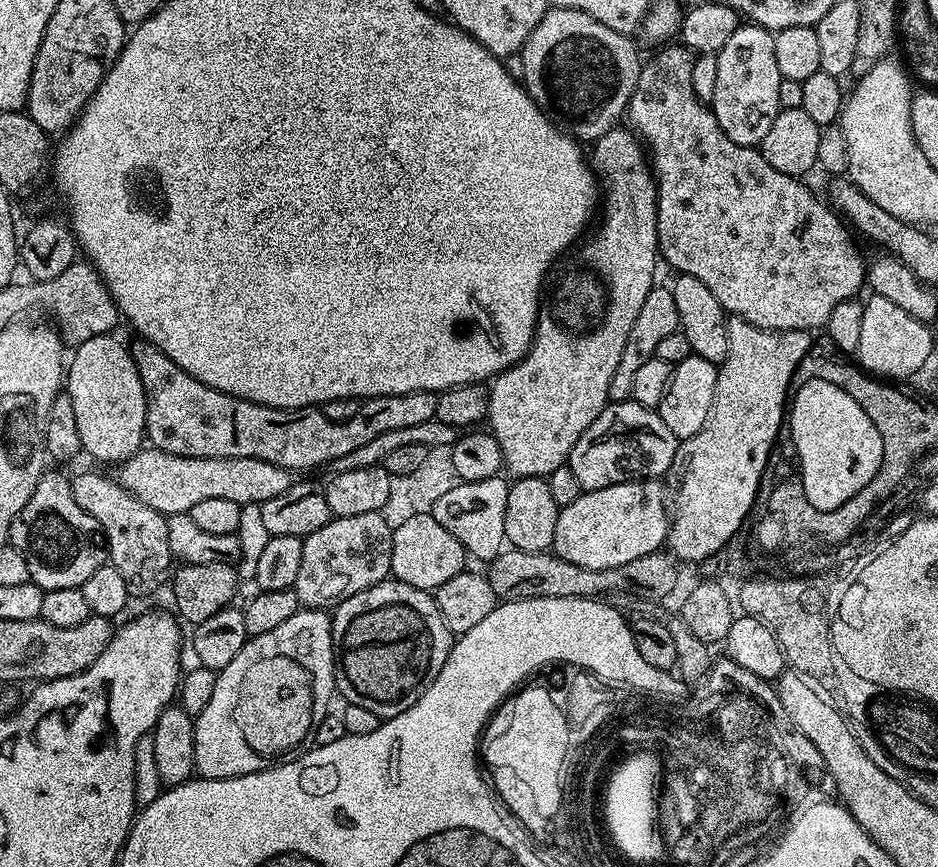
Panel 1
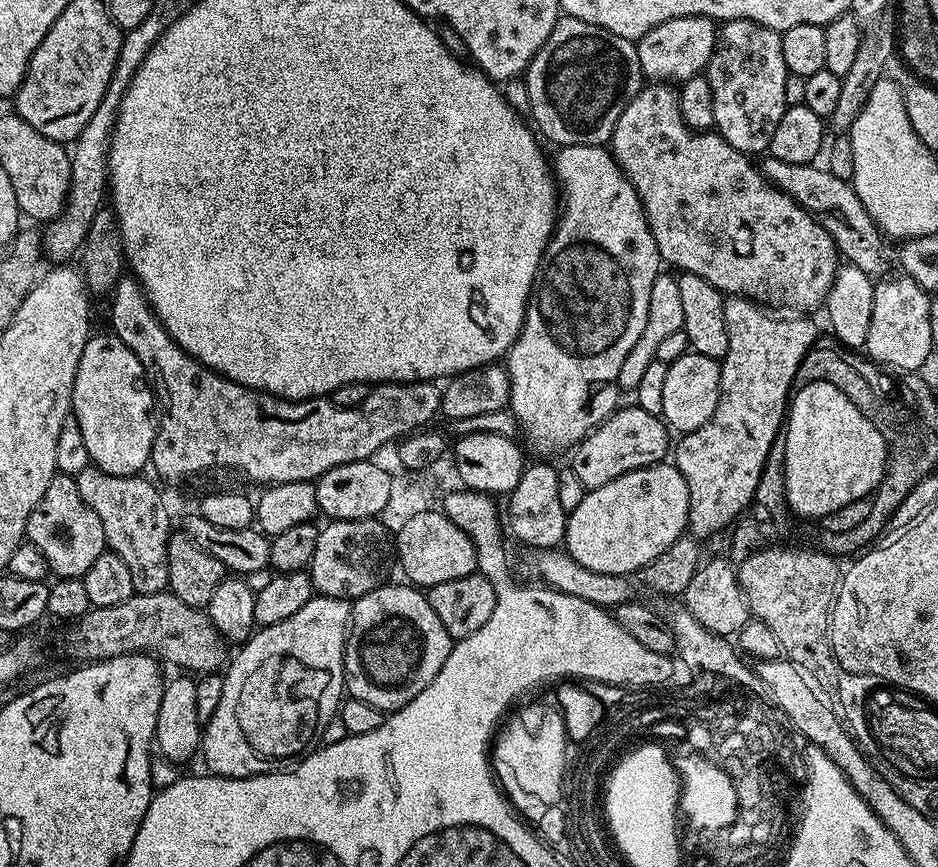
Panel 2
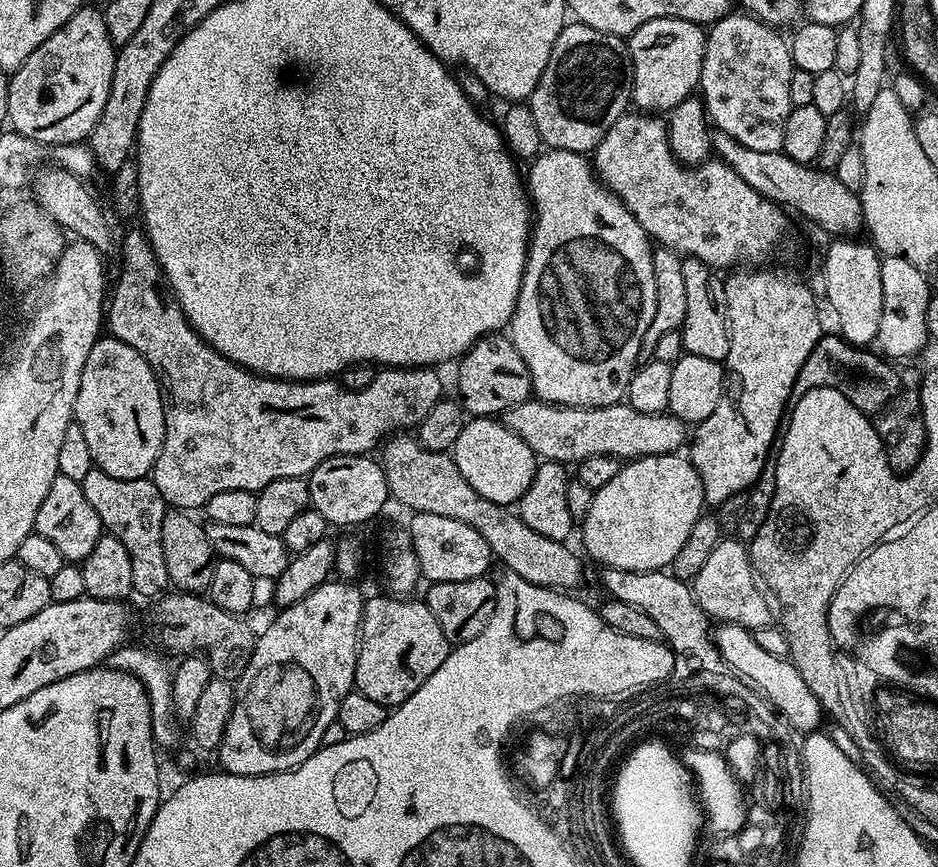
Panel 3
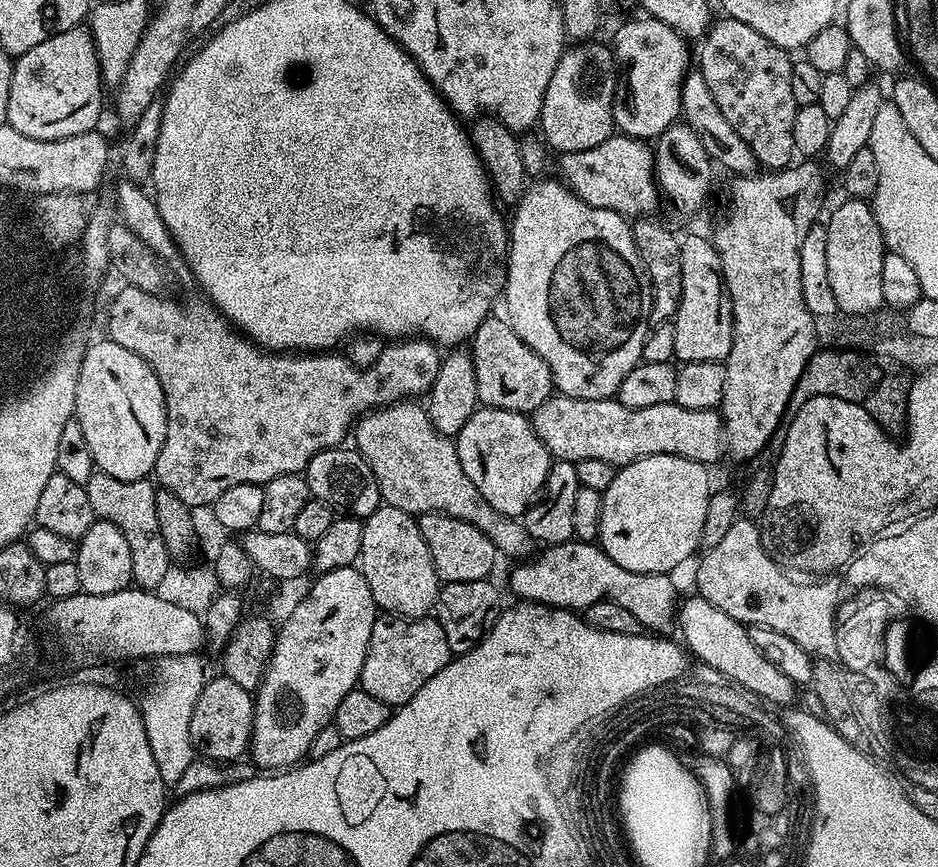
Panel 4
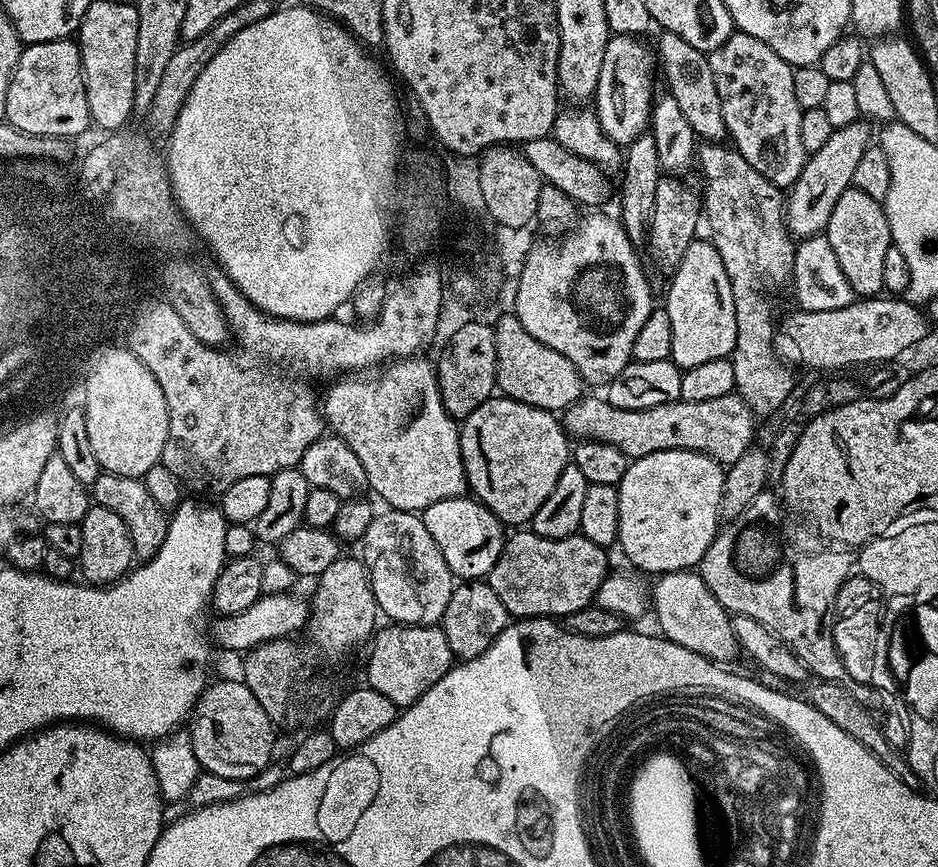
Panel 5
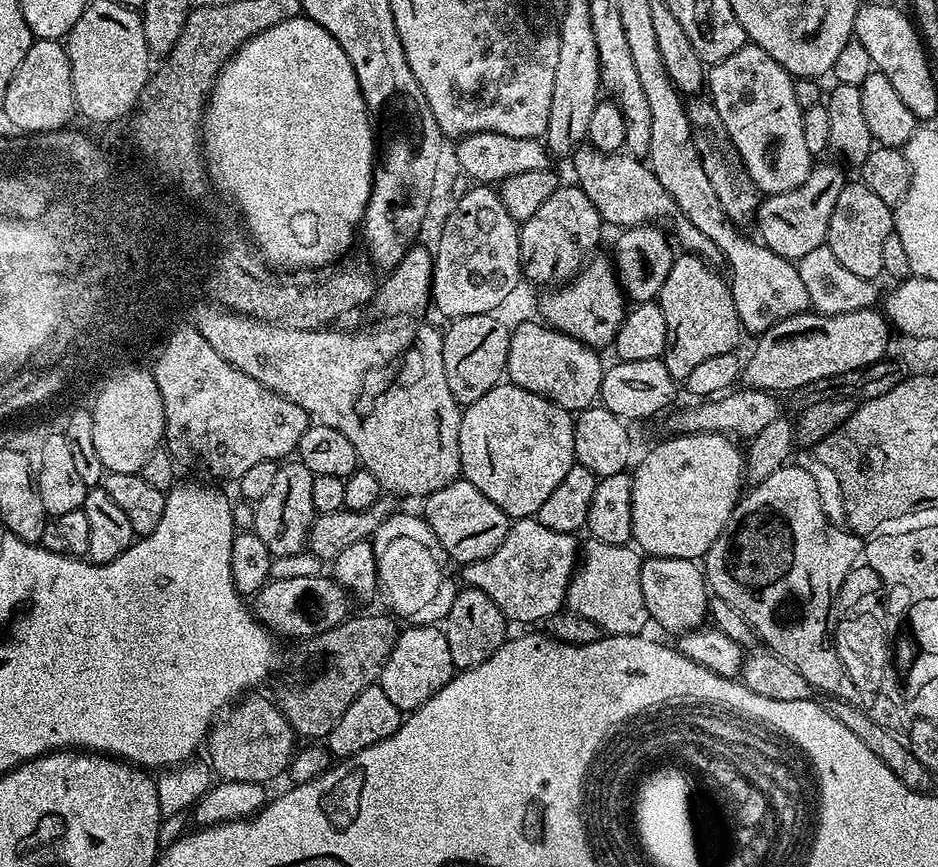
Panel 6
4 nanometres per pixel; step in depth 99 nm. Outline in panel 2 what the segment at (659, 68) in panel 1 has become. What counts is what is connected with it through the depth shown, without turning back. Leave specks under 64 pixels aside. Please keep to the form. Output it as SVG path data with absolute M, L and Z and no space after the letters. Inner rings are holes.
M648 82L641 87L640 92L622 110L618 122L612 131L610 141L610 151L614 159L620 163L620 169L628 175L628 181L634 186L638 198L644 207L644 215L648 218L648 225L654 234L654 242L660 251L661 261L665 265L671 266L680 272L698 274L698 278L706 278L710 286L714 286L725 297L743 296L745 300L755 300L761 306L771 306L776 310L795 310L804 314L807 308L816 308L825 303L828 299L828 291L832 289L832 283L838 271L838 253L836 244L830 238L830 234L815 220L811 214L804 209L794 198L790 198L776 185L768 181L767 176L759 167L751 164L749 157L745 153L739 152L730 142L726 142L720 137L720 133L715 130L707 132L695 132L686 122L680 113L680 94L671 83L668 82Z

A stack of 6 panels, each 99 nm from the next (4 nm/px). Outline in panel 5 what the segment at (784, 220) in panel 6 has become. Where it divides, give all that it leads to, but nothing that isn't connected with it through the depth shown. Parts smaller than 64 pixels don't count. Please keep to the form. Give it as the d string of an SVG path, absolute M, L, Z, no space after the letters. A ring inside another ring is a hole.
M863 118L850 122L850 126L834 128L830 139L805 159L802 174L798 174L786 196L788 231L793 237L814 236L827 229L830 214L834 214L834 202L838 202L844 191L852 187L854 170L858 167L862 154L866 154L873 143L872 128L873 125Z

